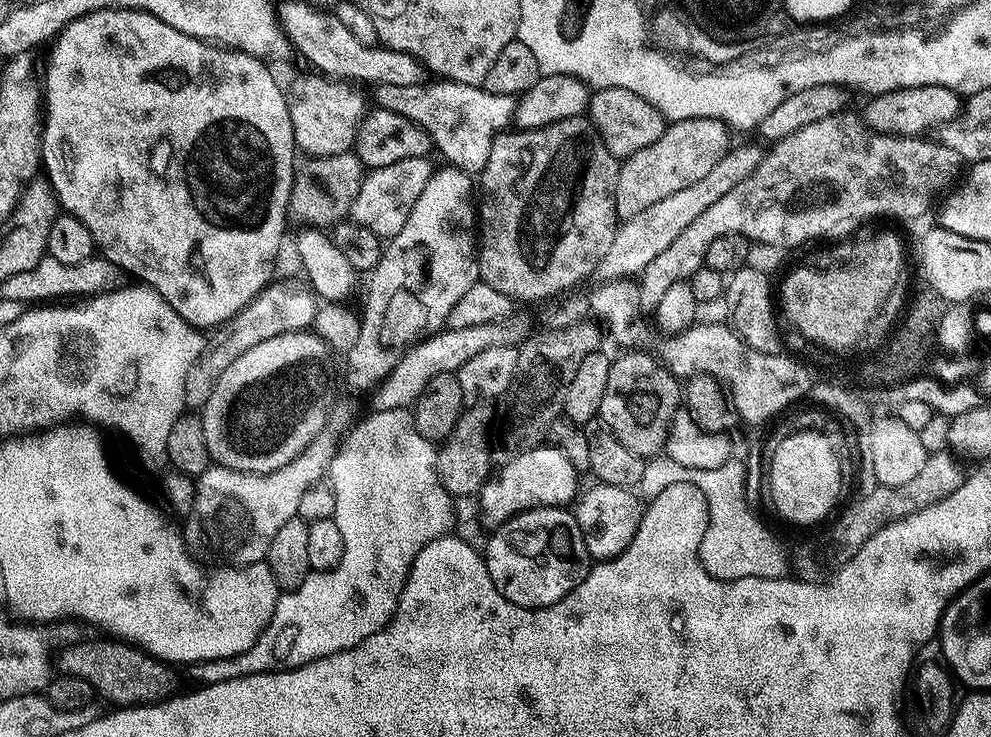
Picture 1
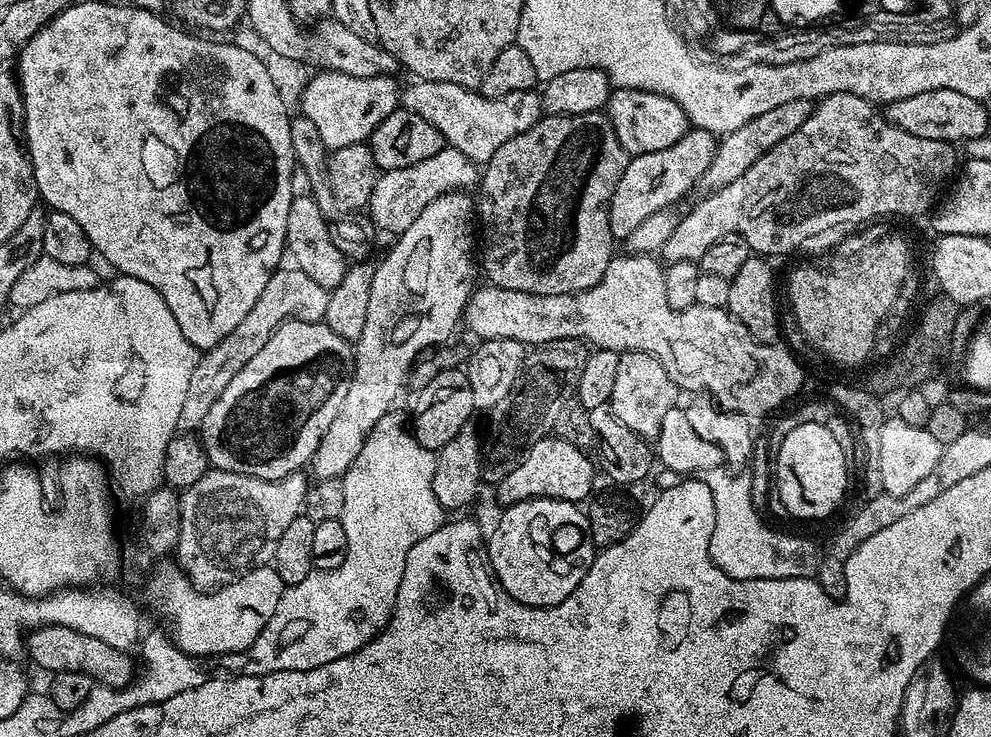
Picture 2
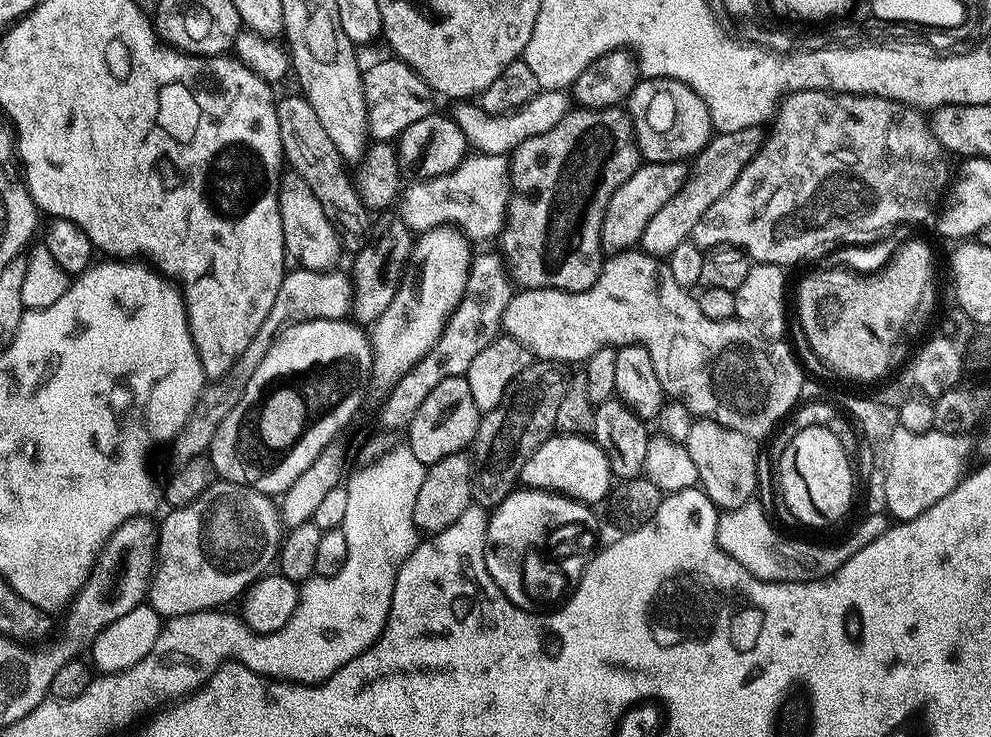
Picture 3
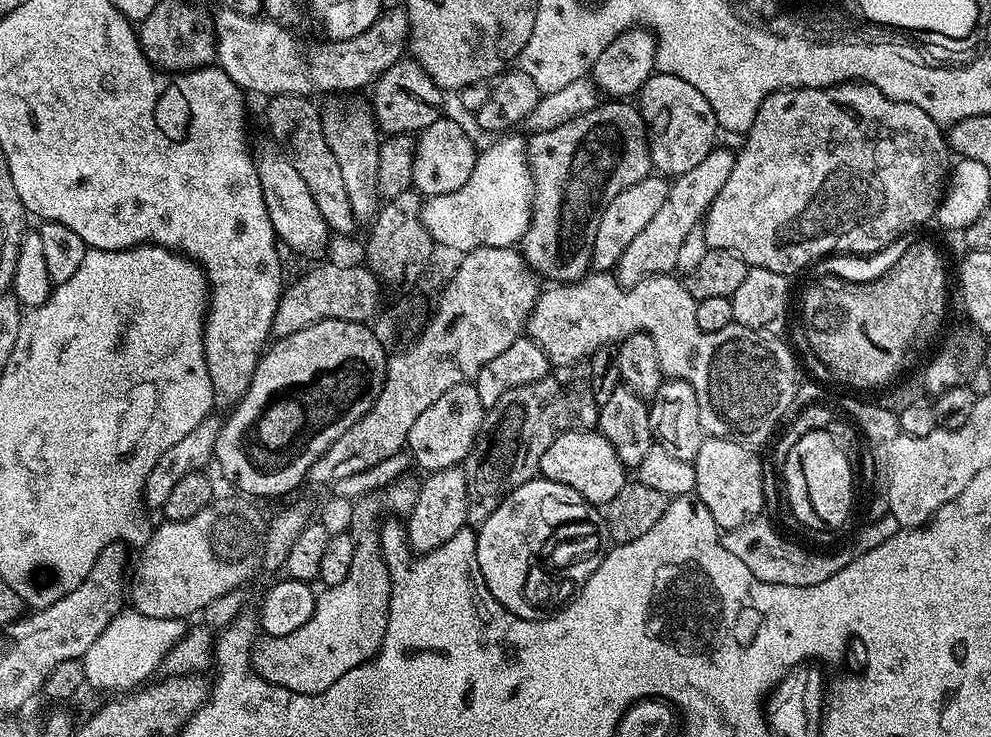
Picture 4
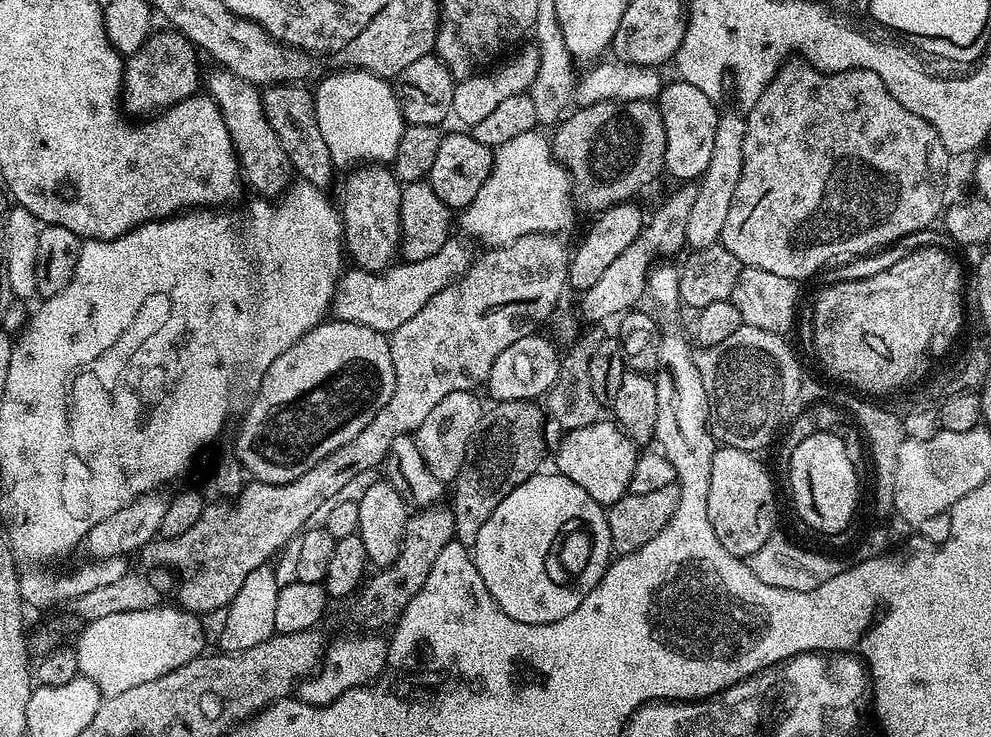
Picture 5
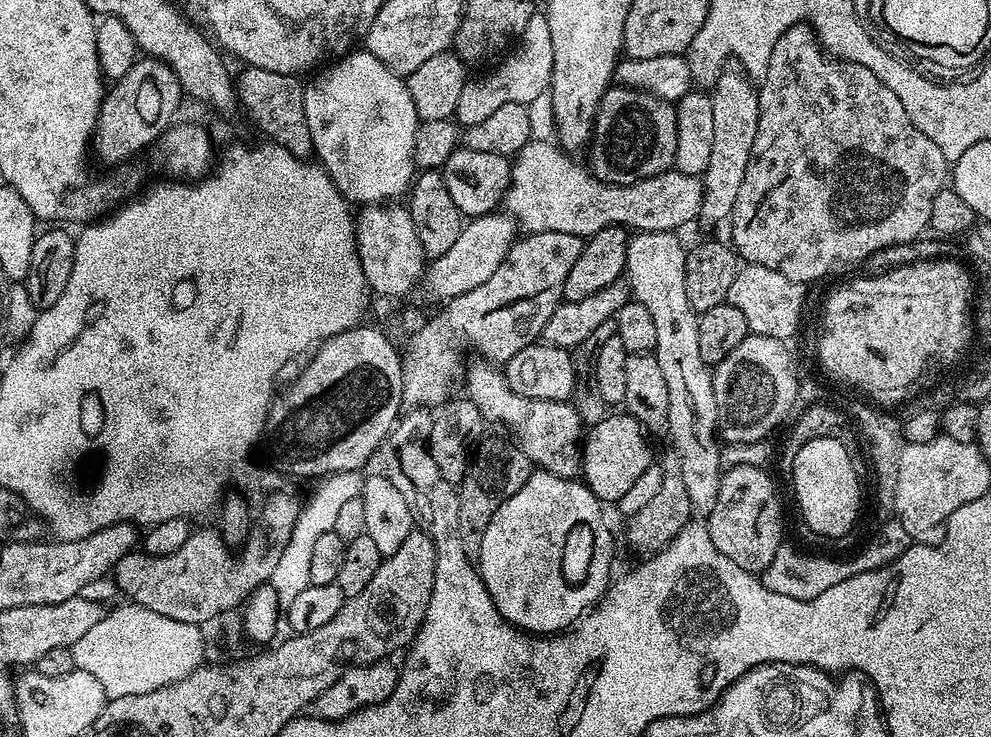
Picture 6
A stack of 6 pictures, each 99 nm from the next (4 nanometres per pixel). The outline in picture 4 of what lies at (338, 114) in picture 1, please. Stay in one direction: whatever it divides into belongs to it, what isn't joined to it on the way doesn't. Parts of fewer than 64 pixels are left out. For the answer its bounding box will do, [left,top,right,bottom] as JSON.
[371,58,445,134]

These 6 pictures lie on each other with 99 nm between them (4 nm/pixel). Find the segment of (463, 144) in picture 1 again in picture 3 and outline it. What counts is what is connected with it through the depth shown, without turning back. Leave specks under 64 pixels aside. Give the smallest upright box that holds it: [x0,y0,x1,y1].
[454,89,570,156]

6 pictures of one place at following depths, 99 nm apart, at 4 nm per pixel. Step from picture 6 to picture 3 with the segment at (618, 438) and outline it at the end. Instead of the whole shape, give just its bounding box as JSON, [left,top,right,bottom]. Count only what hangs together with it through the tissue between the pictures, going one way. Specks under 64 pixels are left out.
[519,434,614,506]

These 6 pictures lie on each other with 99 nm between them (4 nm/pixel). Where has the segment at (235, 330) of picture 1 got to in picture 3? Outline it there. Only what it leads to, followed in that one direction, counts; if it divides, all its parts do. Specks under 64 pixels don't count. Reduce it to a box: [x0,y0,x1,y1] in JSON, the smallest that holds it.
[170,267,352,462]

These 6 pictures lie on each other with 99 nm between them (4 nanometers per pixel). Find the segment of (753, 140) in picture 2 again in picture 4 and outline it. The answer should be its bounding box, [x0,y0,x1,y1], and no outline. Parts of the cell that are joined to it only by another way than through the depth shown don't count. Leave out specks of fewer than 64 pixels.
[614,146,736,288]

